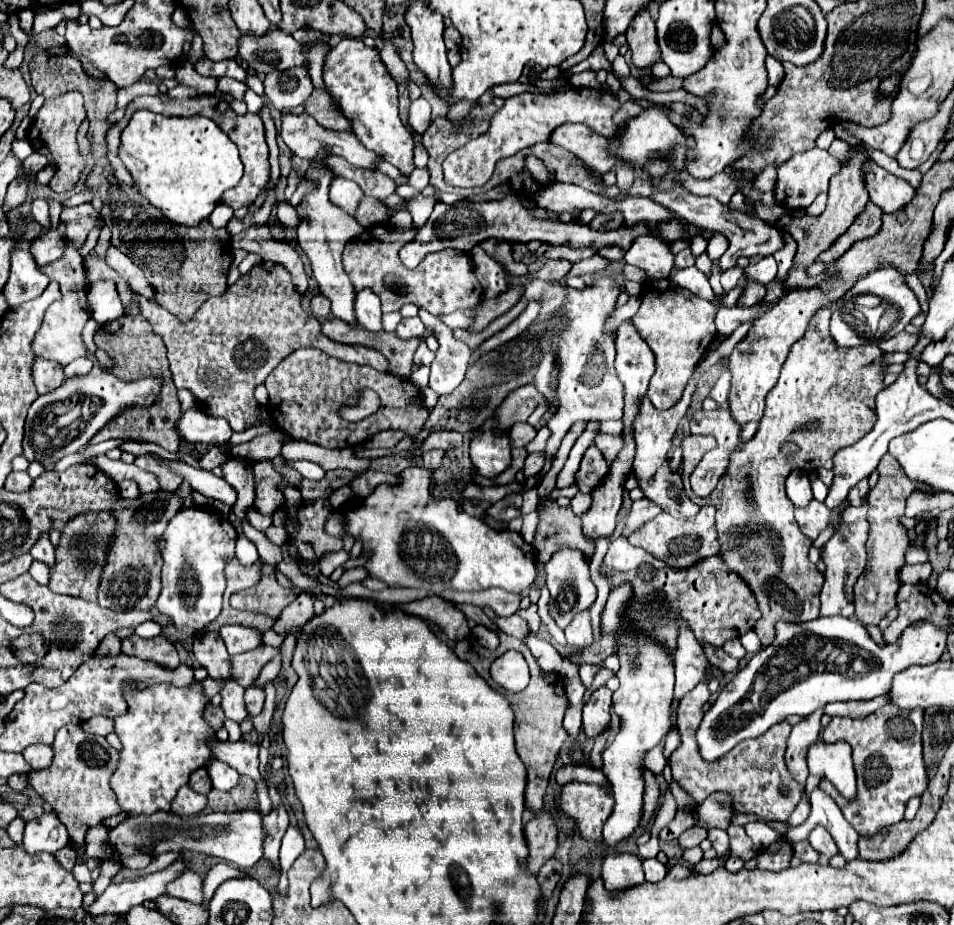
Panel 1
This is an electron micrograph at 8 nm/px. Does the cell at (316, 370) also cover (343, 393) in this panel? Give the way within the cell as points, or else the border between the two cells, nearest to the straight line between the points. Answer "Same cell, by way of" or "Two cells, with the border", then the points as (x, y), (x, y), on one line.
Same cell, by way of (330, 383)

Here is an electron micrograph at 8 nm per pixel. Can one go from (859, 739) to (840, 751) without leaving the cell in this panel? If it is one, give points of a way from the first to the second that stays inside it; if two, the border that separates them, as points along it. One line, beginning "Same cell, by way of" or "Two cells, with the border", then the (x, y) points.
Two cells, with the border (824, 739), (828, 743), (844, 740), (847, 741), (851, 746)

